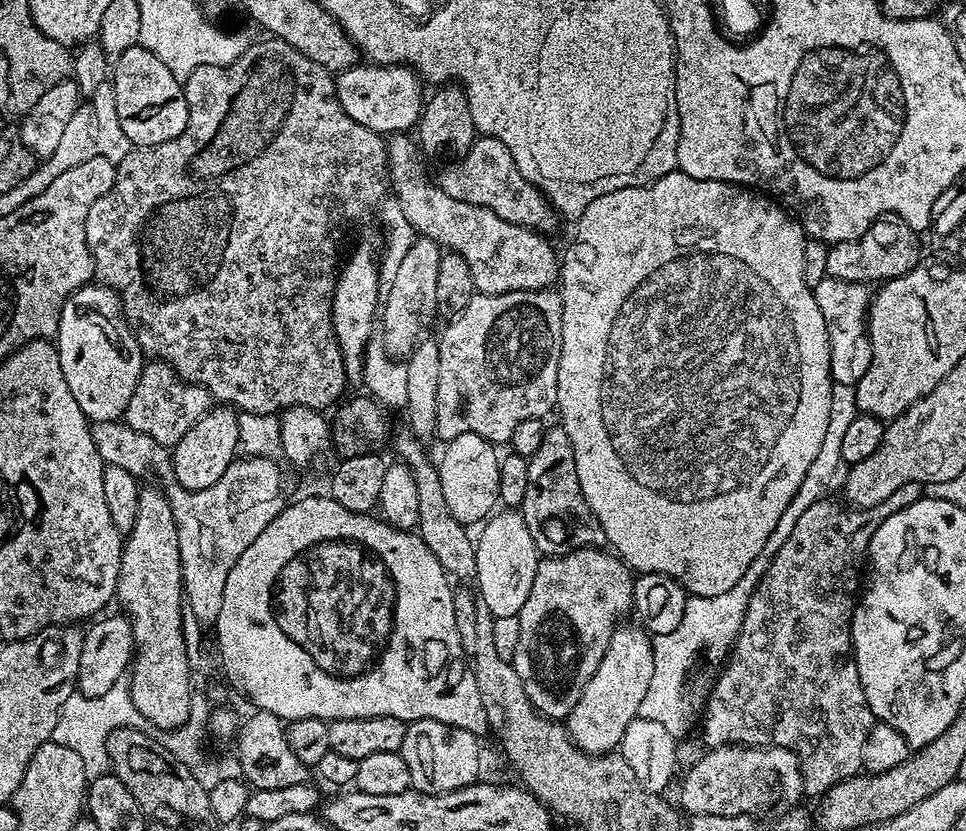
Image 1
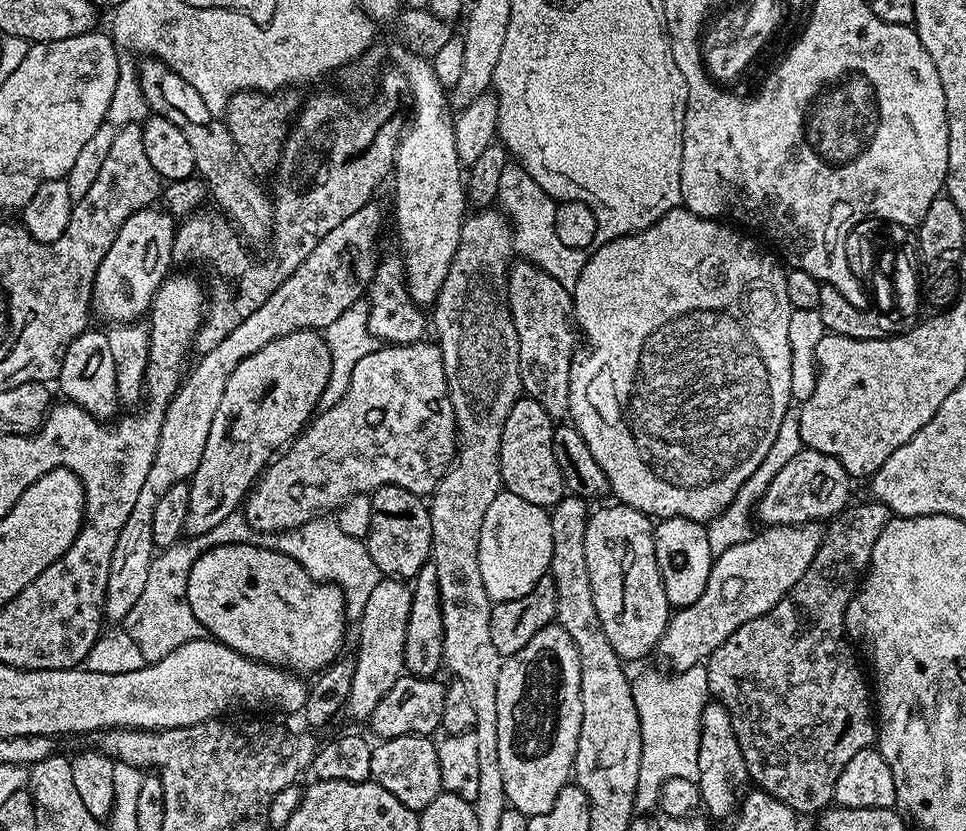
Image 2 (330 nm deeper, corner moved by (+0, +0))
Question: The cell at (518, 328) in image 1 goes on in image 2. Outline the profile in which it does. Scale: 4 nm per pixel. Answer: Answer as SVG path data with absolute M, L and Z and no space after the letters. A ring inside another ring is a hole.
M429 342L377 346L372 353L364 358L358 359L358 364L355 366L354 372L350 377L350 384L346 389L346 394L342 395L341 400L337 402L337 404L329 403L327 407L305 427L304 431L287 445L286 451L283 454L277 455L275 459L265 467L262 475L257 479L252 491L249 493L248 503L244 508L245 515L249 518L249 523L252 524L257 531L270 530L269 532L280 532L285 528L290 530L300 528L305 521L313 519L317 514L327 513L324 512L327 508L329 508L329 510L341 508L350 497L361 494L371 494L375 492L376 489L387 484L402 486L406 490L413 492L415 496L421 498L427 497L436 491L438 482L444 477L444 473L452 466L452 461L458 447L458 433L456 430L456 415L454 414L454 406L452 405L452 393L448 391L446 370L444 369L444 359L440 353L440 346L439 343L436 342L432 342L432 344L428 343Z

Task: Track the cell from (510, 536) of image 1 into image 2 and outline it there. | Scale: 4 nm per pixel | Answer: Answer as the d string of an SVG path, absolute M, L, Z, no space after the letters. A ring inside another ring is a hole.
M503 490L491 502L479 534L479 569L493 603L524 597L551 569L553 530L549 518L547 509Z

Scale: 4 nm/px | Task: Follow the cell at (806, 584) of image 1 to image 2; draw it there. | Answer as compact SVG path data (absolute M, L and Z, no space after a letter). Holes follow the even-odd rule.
M879 502L871 503L861 506L860 524L854 525L853 528L847 528L844 524L836 524L840 522L829 523L826 528L827 535L824 537L814 562L810 562L806 574L802 574L802 578L789 590L788 595L782 597L773 608L766 610L766 614L738 626L738 630L734 630L734 634L730 634L730 638L726 638L726 642L722 642L722 646L714 650L714 654L706 661L708 691L722 706L726 706L734 722L734 734L738 738L738 746L742 746L742 758L746 762L747 779L753 780L756 783L753 785L759 791L778 798L778 802L790 806L797 814L803 814L803 812L819 814L829 807L836 794L838 774L846 770L846 762L850 762L850 758L854 758L858 750L873 747L878 736L878 724L874 719L874 700L870 695L870 684L869 681L868 684L864 681L864 672L860 669L860 664L856 661L851 646L848 645L850 640L844 630L844 612L848 609L849 602L852 601L853 593L851 591L840 592L851 582L852 575L856 572L856 560L852 557L852 552L871 553L874 542L878 542L878 534L882 534L882 530L888 525L890 519L888 510Z

